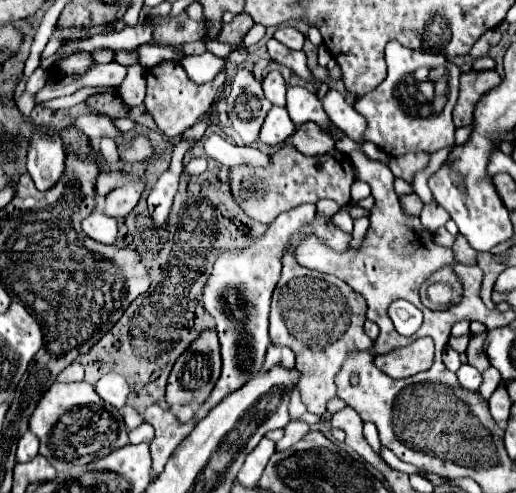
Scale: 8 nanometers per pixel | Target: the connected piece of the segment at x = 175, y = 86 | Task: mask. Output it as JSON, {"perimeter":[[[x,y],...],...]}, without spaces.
{"perimeter":[[[162,62],[162,64],[156,64],[154,68],[146,70],[146,100],[144,100],[144,106],[152,114],[156,126],[168,138],[176,138],[176,136],[184,134],[188,128],[192,128],[200,120],[200,116],[210,108],[218,90],[222,88],[224,80],[226,80],[226,70],[222,70],[212,82],[196,84],[188,78],[182,64]]]}

